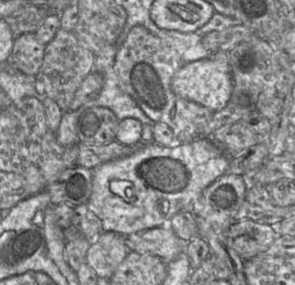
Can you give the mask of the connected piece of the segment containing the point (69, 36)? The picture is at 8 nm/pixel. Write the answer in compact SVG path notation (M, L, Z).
M59 29L51 42L46 44L42 66L35 76L36 87L44 98L53 100L62 112L72 112L71 104L77 90L86 77L93 72L95 56L81 44L74 32Z

